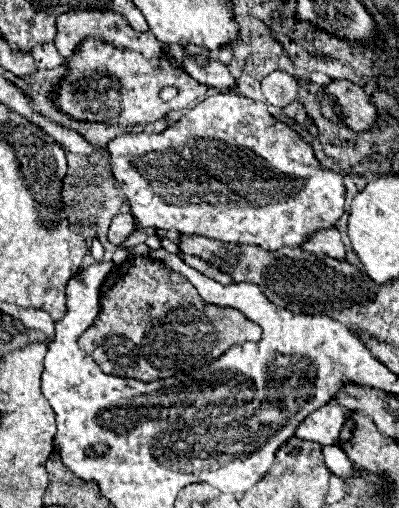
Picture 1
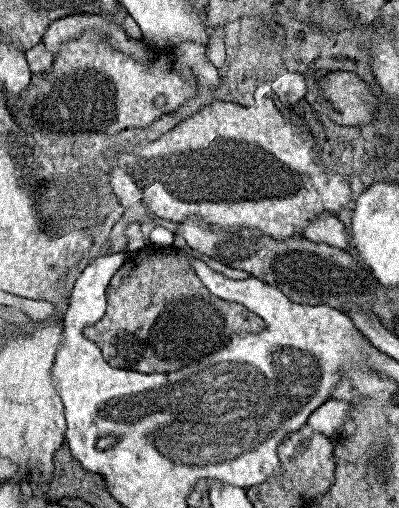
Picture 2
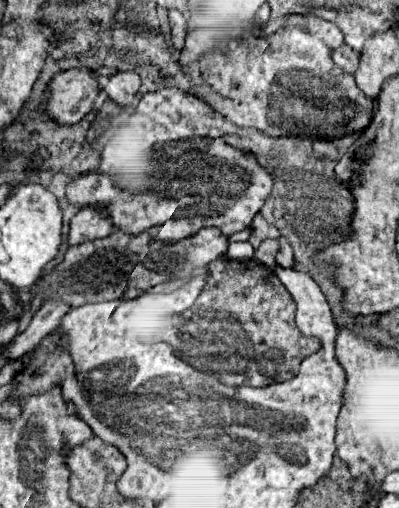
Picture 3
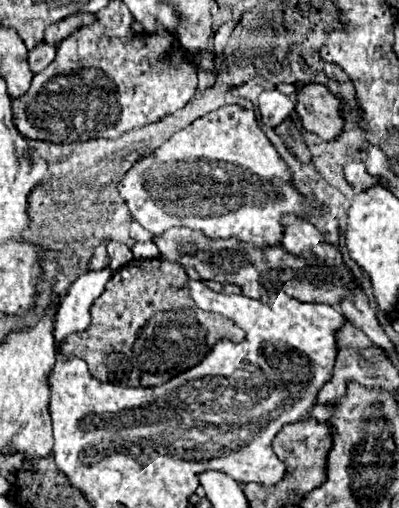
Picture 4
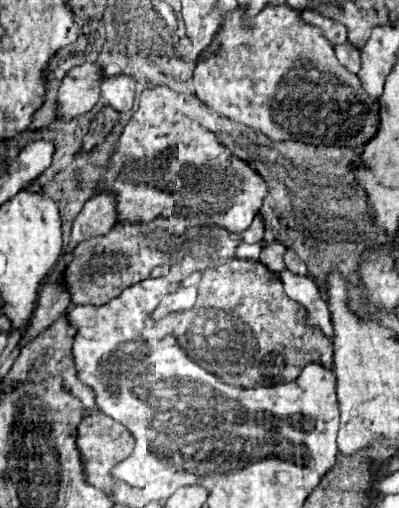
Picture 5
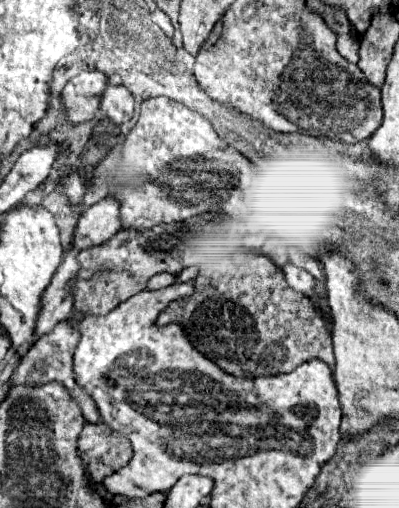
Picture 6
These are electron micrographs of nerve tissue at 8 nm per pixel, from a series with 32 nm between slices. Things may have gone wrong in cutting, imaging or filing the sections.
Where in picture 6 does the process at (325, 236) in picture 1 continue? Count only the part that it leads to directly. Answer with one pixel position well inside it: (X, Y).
(102, 221)

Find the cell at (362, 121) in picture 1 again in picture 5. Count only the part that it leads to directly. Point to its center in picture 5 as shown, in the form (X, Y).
(79, 91)

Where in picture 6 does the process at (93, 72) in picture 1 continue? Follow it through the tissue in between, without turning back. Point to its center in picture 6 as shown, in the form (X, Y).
(269, 57)

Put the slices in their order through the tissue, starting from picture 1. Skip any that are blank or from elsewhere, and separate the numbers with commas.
1, 2, 3, 4, 5, 6

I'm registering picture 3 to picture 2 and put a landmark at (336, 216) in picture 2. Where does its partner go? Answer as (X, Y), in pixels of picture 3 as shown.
(75, 214)

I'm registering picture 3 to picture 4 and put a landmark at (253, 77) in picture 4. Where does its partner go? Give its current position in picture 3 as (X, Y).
(144, 60)

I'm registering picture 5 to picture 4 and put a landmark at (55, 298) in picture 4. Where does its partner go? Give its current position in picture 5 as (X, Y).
(336, 298)

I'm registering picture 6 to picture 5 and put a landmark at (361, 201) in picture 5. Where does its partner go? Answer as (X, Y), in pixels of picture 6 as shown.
(362, 192)

